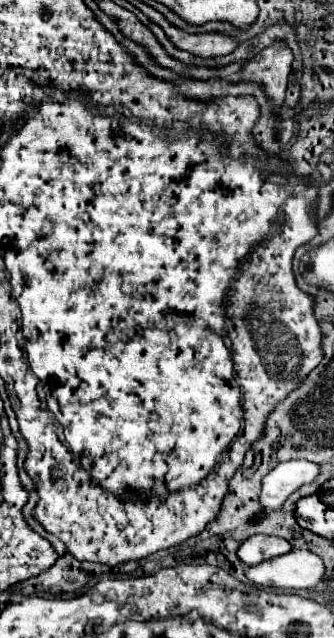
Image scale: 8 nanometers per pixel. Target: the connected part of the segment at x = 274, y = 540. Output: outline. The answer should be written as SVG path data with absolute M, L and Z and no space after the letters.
M255 534L249 536L239 548L237 548L237 556L249 564L255 566L263 560L275 558L277 554L287 554L291 550L291 544L285 538L279 536L265 536L265 534Z

